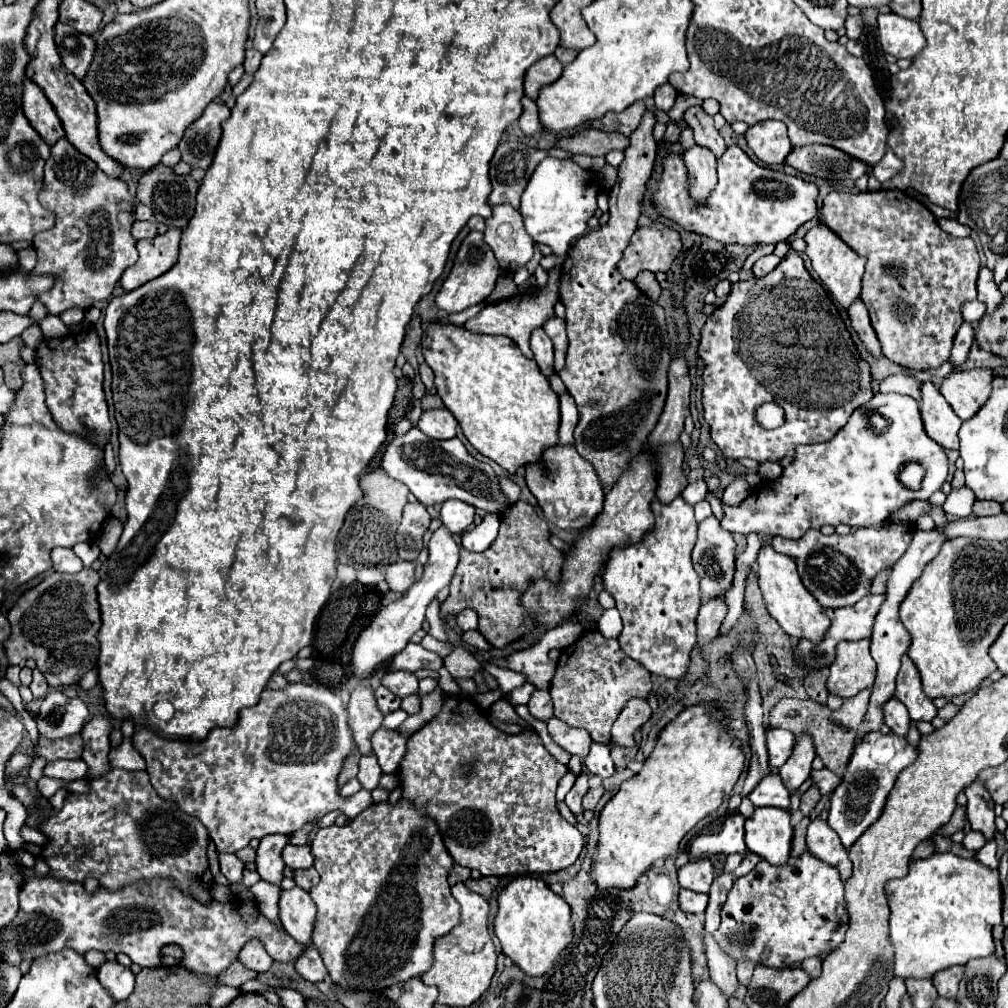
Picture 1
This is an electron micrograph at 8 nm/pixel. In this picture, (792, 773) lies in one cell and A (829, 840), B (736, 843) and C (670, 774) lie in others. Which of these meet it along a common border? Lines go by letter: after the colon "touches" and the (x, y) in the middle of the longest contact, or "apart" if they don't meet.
A: apart
B: apart
C: apart

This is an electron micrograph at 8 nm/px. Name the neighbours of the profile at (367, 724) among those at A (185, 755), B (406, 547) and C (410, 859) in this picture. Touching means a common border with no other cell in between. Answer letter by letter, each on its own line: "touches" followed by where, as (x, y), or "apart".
A: touches (349, 727)
B: apart
C: apart

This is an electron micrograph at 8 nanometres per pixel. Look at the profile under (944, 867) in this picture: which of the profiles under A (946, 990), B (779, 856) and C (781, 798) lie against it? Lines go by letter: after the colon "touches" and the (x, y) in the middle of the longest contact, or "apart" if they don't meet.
A: touches (946, 968)
B: apart
C: apart

